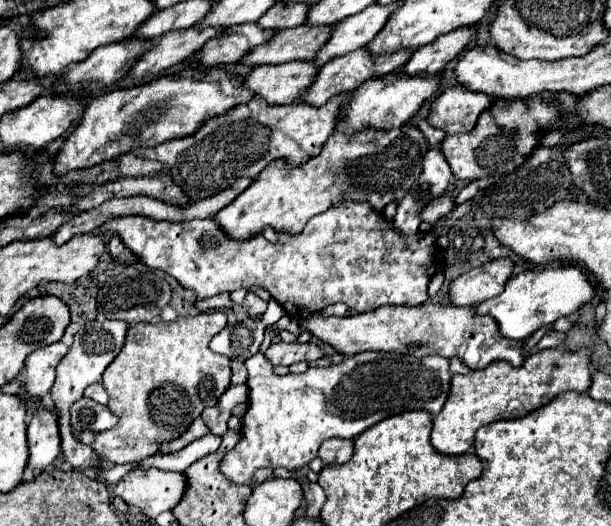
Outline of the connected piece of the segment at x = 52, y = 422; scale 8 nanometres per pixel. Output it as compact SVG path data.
M41 408L39 412L33 414L27 430L27 442L29 442L27 466L37 472L43 472L47 466L51 466L53 460L61 454L57 416L51 410Z

